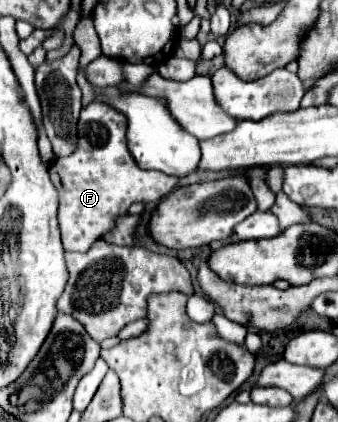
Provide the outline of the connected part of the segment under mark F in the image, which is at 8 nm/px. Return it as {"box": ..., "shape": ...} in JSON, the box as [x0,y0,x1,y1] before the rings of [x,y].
{"box":[48,101,180,253],"shape":[[[102,101],[88,103],[78,121],[78,145],[70,157],[56,159],[48,167],[50,179],[60,195],[58,221],[66,251],[86,253],[94,241],[116,227],[116,219],[128,215],[132,203],[156,203],[180,179],[160,171],[144,171],[132,159],[126,145],[126,119]]]}

